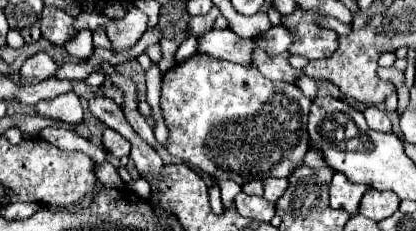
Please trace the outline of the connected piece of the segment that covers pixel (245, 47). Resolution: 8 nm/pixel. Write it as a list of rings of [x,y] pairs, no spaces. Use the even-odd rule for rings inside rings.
[[[209,30],[199,38],[197,52],[233,60],[233,62],[247,62],[251,64],[251,46],[255,46],[253,40],[241,40],[235,32],[227,30]]]

